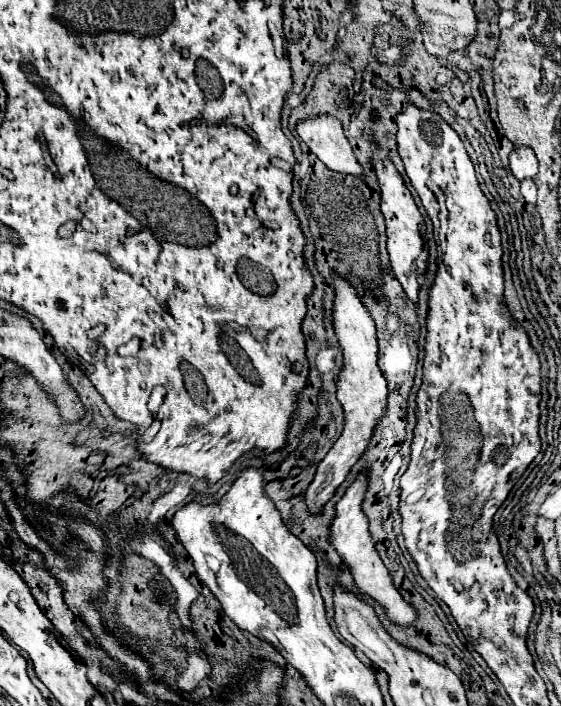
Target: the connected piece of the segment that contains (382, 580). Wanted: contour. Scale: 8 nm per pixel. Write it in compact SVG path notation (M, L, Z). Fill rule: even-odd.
M368 469L360 471L356 475L356 479L352 481L352 485L346 489L346 493L342 495L342 499L336 503L336 517L332 519L330 523L330 529L328 529L328 539L330 543L334 545L334 549L338 551L340 559L346 563L346 567L350 569L352 577L354 577L354 583L356 587L372 597L376 603L380 603L386 611L386 617L406 629L410 627L416 619L418 619L418 609L408 603L400 591L394 587L394 581L392 581L392 573L390 569L384 565L382 557L378 555L374 543L372 543L372 535L370 535L370 529L368 529L368 517L364 515L362 511L362 501L364 501L364 495L366 495L366 489L368 489Z

